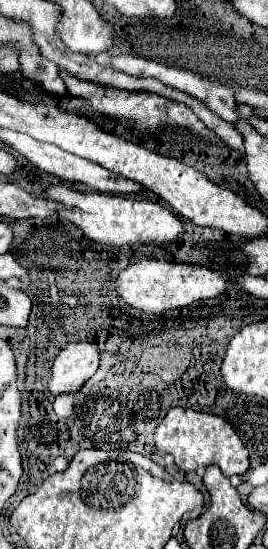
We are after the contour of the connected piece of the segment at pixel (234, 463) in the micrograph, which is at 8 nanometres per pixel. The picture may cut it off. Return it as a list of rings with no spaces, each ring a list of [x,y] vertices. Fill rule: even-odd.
[[[171,407],[155,429],[155,447],[171,453],[181,471],[199,471],[207,465],[217,465],[225,476],[243,475],[250,467],[249,452],[237,431],[217,415],[199,413],[193,409]]]

